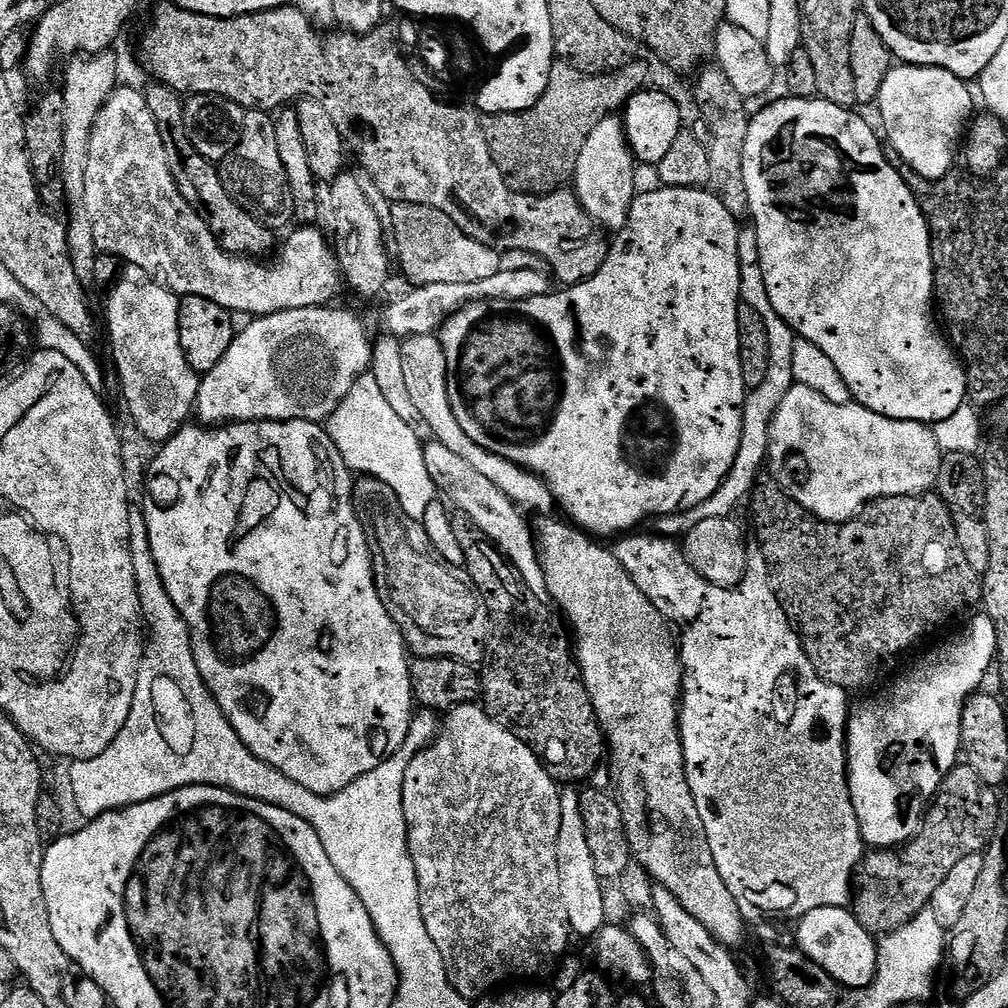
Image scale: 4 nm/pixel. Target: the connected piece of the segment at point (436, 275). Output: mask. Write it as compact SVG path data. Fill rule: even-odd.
M393 204L390 240L394 245L395 263L412 286L438 282L482 282L482 278L490 278L500 272L500 253L467 236L434 206Z

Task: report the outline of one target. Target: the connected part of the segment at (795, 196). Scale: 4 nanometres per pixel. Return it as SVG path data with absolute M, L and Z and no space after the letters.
M819 98L787 99L774 101L769 108L762 109L757 116L755 113L749 119L746 150L742 162L750 224L757 232L758 254L771 305L799 339L814 342L814 346L818 346L818 350L822 350L822 354L826 354L826 358L830 358L830 362L838 366L838 374L846 382L851 399L855 403L891 420L913 420L919 424L932 426L938 420L950 418L954 410L958 410L966 403L968 379L964 373L964 365L946 339L938 323L937 313L934 311L936 275L932 273L932 239L928 233L924 212L920 208L920 202L916 199L911 183L900 177L899 167L896 164L886 162L881 137L879 140L875 130L862 117L855 116L857 114L855 111L834 106L828 100Z

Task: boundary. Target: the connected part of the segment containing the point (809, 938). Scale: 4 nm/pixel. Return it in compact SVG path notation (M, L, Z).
M848 908L810 910L805 916L800 917L795 928L797 940L795 943L798 945L799 951L805 952L814 962L818 962L818 966L822 966L822 970L826 970L826 974L830 974L836 979L837 985L844 987L845 984L846 987L857 988L857 990L871 986L871 982L876 976L877 941L874 939L873 933L867 932L857 922Z

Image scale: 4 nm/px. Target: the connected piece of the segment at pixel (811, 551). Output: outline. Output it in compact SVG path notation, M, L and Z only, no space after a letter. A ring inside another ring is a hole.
M775 479L757 483L752 489L750 503L752 512L756 515L756 540L760 543L759 555L764 557L768 564L768 575L772 582L772 588L776 591L776 597L780 599L782 610L788 616L788 621L795 628L800 638L800 647L810 658L814 670L826 682L845 690L852 688L864 688L880 672L880 667L887 660L903 654L907 648L912 648L927 632L940 628L943 624L951 622L955 616L963 612L971 613L972 607L979 605L982 600L982 576L981 573L966 562L966 554L962 554L962 546L958 546L958 534L952 521L954 515L951 508L935 494L921 494L918 496L884 496L881 500L871 500L862 511L844 524L835 524L829 520L820 520L813 512L805 510L801 504L789 498L788 493L779 487Z

